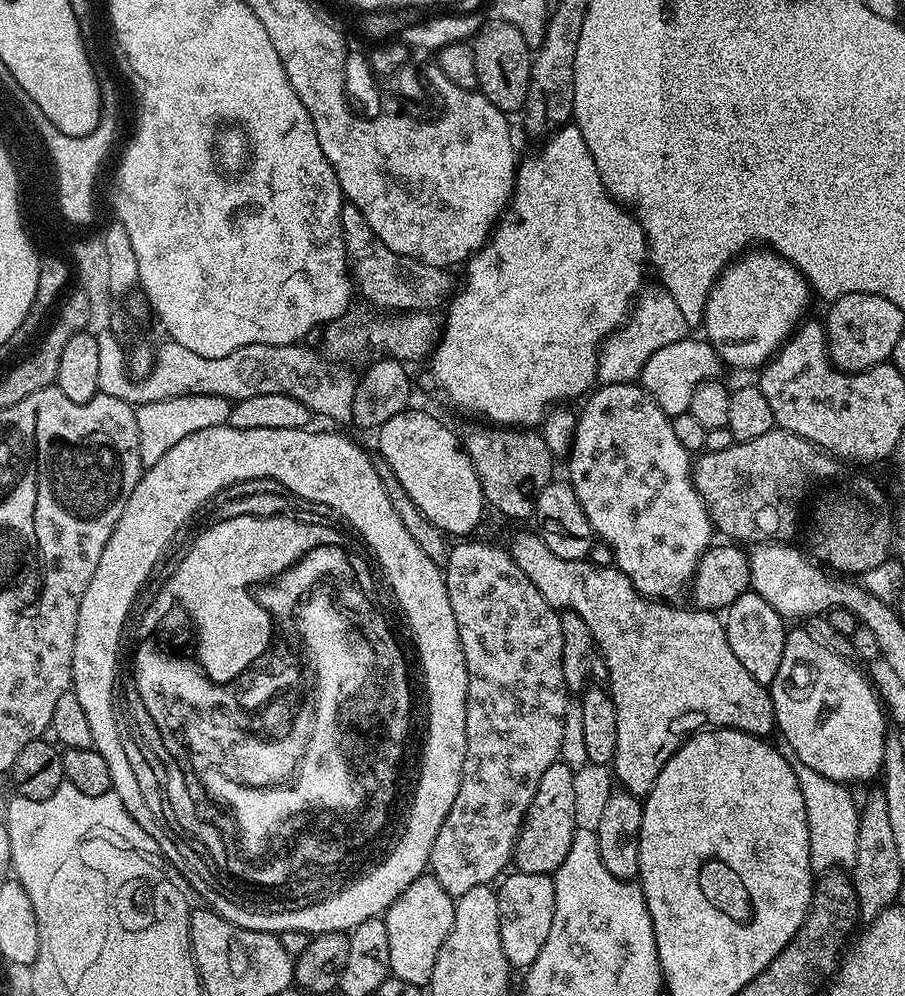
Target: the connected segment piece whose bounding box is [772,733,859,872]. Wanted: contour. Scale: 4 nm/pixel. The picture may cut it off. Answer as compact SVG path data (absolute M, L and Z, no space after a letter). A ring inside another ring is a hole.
M775 733L772 738L773 747L776 747L782 758L790 765L794 776L798 779L799 790L806 805L807 830L810 834L810 862L813 871L829 871L838 867L853 865L857 856L857 826L859 824L859 807L845 785L823 778L816 770L802 762L794 746L787 741L786 736Z

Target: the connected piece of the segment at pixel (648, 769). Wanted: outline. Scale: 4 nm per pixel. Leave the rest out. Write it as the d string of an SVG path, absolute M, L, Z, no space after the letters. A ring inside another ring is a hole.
M535 531L514 533L509 538L508 544L506 543L506 550L512 555L512 561L519 566L522 574L526 574L526 578L530 578L530 582L534 582L534 586L538 586L538 594L542 594L542 598L546 598L546 602L550 602L552 608L578 614L578 618L582 618L582 622L586 622L586 626L590 626L590 634L592 635L592 643L595 651L605 660L606 670L608 671L606 687L612 694L614 710L616 711L616 721L618 722L618 746L616 747L616 753L614 754L610 768L614 773L615 783L623 791L637 798L647 796L649 790L654 786L654 782L658 778L662 766L666 766L669 758L678 751L686 734L693 731L692 724L698 723L700 716L705 720L705 725L713 728L733 728L739 732L745 732L751 736L761 738L768 738L773 735L776 719L774 718L771 691L765 685L759 684L748 673L746 666L742 666L742 662L738 662L738 657L735 656L734 650L730 650L730 642L726 638L724 621L717 613L697 610L692 606L687 606L688 608L676 608L680 606L672 602L650 600L637 590L630 582L630 578L626 578L626 574L622 574L619 568L615 566L600 568L587 558L582 560L563 560L562 558L558 558L558 554L554 554L554 550L550 550L546 546L546 542Z

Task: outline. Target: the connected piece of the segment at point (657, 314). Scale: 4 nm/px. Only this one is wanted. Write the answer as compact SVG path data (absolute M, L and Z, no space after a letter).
M662 286L647 288L637 297L625 324L614 331L601 344L597 364L597 379L603 384L633 383L640 375L645 362L664 346L689 337L692 326L686 322L674 298Z

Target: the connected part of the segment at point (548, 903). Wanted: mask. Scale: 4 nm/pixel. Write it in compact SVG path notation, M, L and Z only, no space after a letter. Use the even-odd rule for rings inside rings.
M519 870L513 873L513 876L505 875L499 881L500 888L498 887L496 892L502 934L502 954L506 954L508 963L513 969L527 970L541 953L542 946L549 937L550 926L553 925L554 882L549 874L530 874Z

